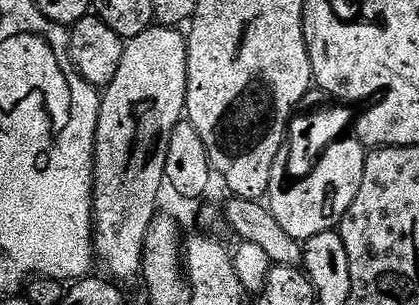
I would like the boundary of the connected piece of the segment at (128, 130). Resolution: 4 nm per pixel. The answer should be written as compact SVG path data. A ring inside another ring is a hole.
M152 26L146 28L137 38L126 41L121 54L121 66L117 70L113 82L109 82L102 93L103 102L99 111L99 122L97 124L97 138L95 139L95 206L93 209L93 231L95 234L95 254L104 264L110 275L116 281L131 280L140 275L143 271L143 247L145 246L145 236L149 234L149 226L157 214L159 204L159 191L165 188L165 162L169 154L169 138L173 138L173 130L184 123L187 111L187 38L178 27L175 26Z

